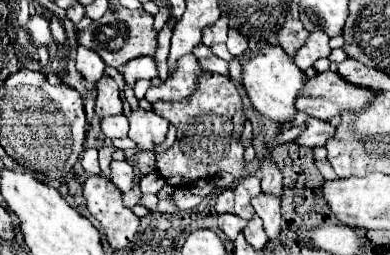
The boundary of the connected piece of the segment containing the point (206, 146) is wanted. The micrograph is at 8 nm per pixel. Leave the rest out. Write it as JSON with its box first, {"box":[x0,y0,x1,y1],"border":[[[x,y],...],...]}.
{"box":[152,71,246,187],"border":[[[202,71],[198,75],[198,87],[190,99],[180,103],[152,103],[152,111],[176,125],[178,135],[174,145],[156,155],[156,171],[172,187],[188,187],[198,179],[210,179],[218,173],[232,173],[240,177],[244,173],[244,147],[240,133],[246,123],[242,99],[230,77]]]}

